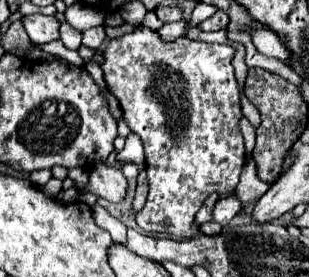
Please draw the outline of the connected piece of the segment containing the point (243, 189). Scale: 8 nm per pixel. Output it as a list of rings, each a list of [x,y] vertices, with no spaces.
[[[249,158],[245,168],[243,168],[243,174],[241,174],[241,180],[237,184],[237,190],[235,190],[235,196],[241,200],[242,210],[251,202],[255,202],[269,186],[271,186],[271,182],[263,182],[257,176],[255,160]]]

